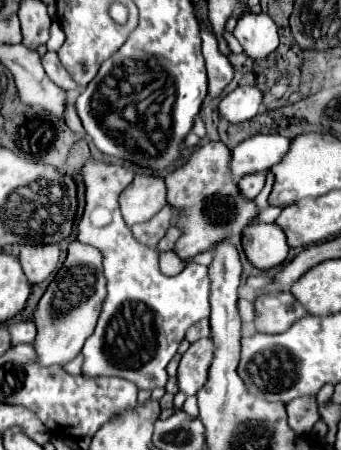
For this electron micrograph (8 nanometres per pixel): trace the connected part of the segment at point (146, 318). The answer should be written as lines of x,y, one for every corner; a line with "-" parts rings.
90,157
82,165
80,175
86,185
86,207
78,221
78,239
102,251
104,275
108,279
108,295
102,313
82,349
82,373
120,375
134,381
140,389
164,387
168,381
166,365
178,351
186,329
210,317
208,269
190,263
180,275
166,277
158,269
158,251
140,245
132,237
118,209
118,195
136,175
132,169

